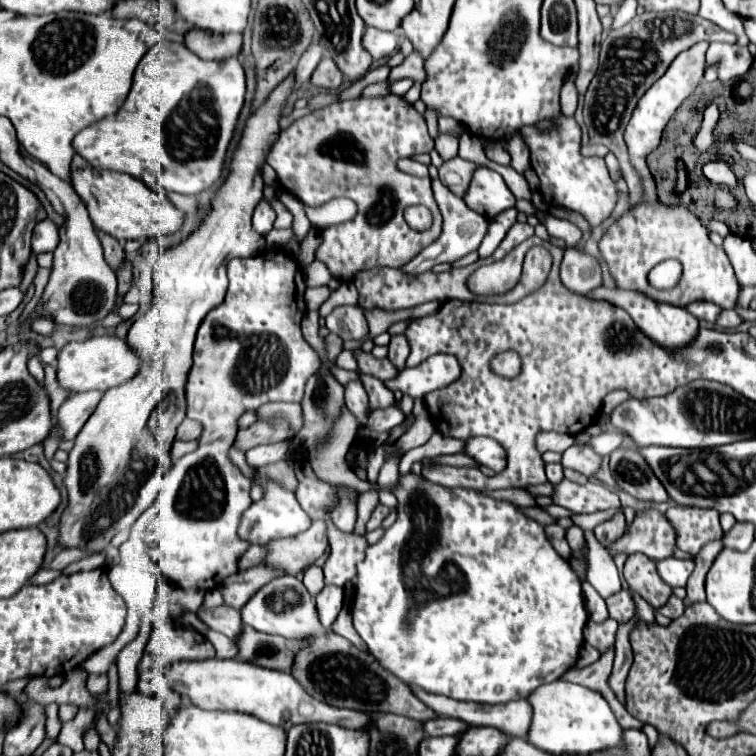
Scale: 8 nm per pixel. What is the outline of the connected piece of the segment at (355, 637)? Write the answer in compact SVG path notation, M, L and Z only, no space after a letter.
M342 608L341 614L337 616L337 620L335 620L335 624L331 628L333 628L333 632L341 634L343 638L347 638L359 650L365 650L365 642L359 638L359 634L355 632L355 628L351 624L351 611L348 608Z

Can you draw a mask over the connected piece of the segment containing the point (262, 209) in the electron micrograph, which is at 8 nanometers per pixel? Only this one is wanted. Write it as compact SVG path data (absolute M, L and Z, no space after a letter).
M259 202L253 214L253 230L259 234L267 234L273 228L275 222L275 212L267 202Z

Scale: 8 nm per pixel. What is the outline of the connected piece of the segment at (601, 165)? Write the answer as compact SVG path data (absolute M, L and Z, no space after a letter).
M563 114L559 118L561 118L559 128L553 130L553 132L537 132L533 126L525 126L523 128L525 142L529 144L529 150L531 150L531 168L537 172L539 182L541 182L539 184L539 192L541 192L545 204L565 206L567 210L573 210L573 212L581 214L591 226L599 226L615 208L617 188L615 188L615 184L613 184L613 180L609 176L609 170L607 170L603 158L599 158L599 156L587 158L587 156L581 154L581 128L575 122L575 118L567 118Z

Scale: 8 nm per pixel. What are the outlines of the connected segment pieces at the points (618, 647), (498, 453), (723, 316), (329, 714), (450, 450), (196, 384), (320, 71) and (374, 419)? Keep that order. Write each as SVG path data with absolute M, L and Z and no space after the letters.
M635 614L629 622L619 624L617 638L615 638L615 664L613 664L613 672L609 678L609 686L613 688L613 692L617 694L617 698L621 702L625 702L625 678L627 678L627 672L629 672L631 662L633 662L629 634L637 626L637 622L639 622L639 616Z
M485 436L469 438L469 440L465 440L463 452L467 456L471 456L475 462L489 466L495 472L501 472L507 466L507 454L501 448L501 444L497 444L497 440L493 440L493 438L485 438Z
M723 310L719 316L717 316L717 326L721 326L721 328L737 328L739 324L741 324L743 320L741 320L741 316L737 316L737 312L735 310Z
M209 658L201 662L177 662L169 668L169 682L175 692L179 692L181 696L189 696L191 704L197 704L203 710L245 712L275 726L283 722L293 722L293 724L325 722L325 724L337 724L343 728L357 730L369 722L369 716L365 712L333 708L329 704L321 704L319 700L313 700L313 696L301 690L301 684L297 684L297 680L287 672L261 668L257 664L249 664L239 658L231 658L231 660Z
M433 432L433 436L429 438L427 444L415 448L415 450L409 450L403 458L401 458L401 464L399 464L399 475L405 475L411 470L411 464L417 462L417 460L423 460L423 458L431 458L431 456L437 456L437 454L455 454L455 452L461 452L461 446L463 440L457 440L457 438L447 438L439 432Z
M271 248L271 250L265 250L263 254L259 256L251 256L251 258L233 258L227 262L227 276L229 276L229 290L227 290L227 296L225 300L213 308L205 320L201 322L199 326L199 332L197 332L197 340L195 340L195 352L193 352L193 366L189 370L189 376L187 376L187 384L185 384L185 396L187 396L187 418L191 420L197 420L201 426L203 426L203 432L201 436L197 438L199 446L197 450L181 456L179 460L175 460L169 468L169 472L165 474L163 478L163 486L155 498L155 502L137 518L135 522L135 528L141 530L141 534L145 534L145 546L149 550L149 556L155 564L159 564L161 568L161 574L171 580L173 584L181 586L181 588L201 588L201 590L213 590L213 588L219 588L221 580L225 576L231 576L233 572L239 570L239 562L241 562L241 556L253 546L251 542L247 540L241 540L237 536L237 528L239 528L239 522L241 522L241 516L243 512L249 508L249 504L253 502L249 498L249 490L251 490L251 480L247 480L233 464L229 464L229 458L227 458L227 450L229 446L233 444L235 440L235 434L237 434L237 420L239 416L249 410L249 408L259 408L267 402L301 402L301 396L303 396L303 388L305 388L305 382L307 378L317 372L317 364L319 364L319 354L315 352L313 346L309 346L301 334L301 320L305 316L305 300L303 300L303 294L305 294L305 278L303 278L303 272L301 268L297 266L297 262L289 256L289 252L285 252L283 248Z
M325 56L325 58L319 62L317 70L315 70L313 76L311 76L311 84L319 86L319 88L325 88L325 90L339 88L339 86L343 84L343 80L345 80L343 72L337 68L337 64L335 64L329 56Z
M393 402L389 408L375 408L369 416L367 426L375 432L389 432L391 428L399 426L405 420L403 410L399 408L397 402Z

